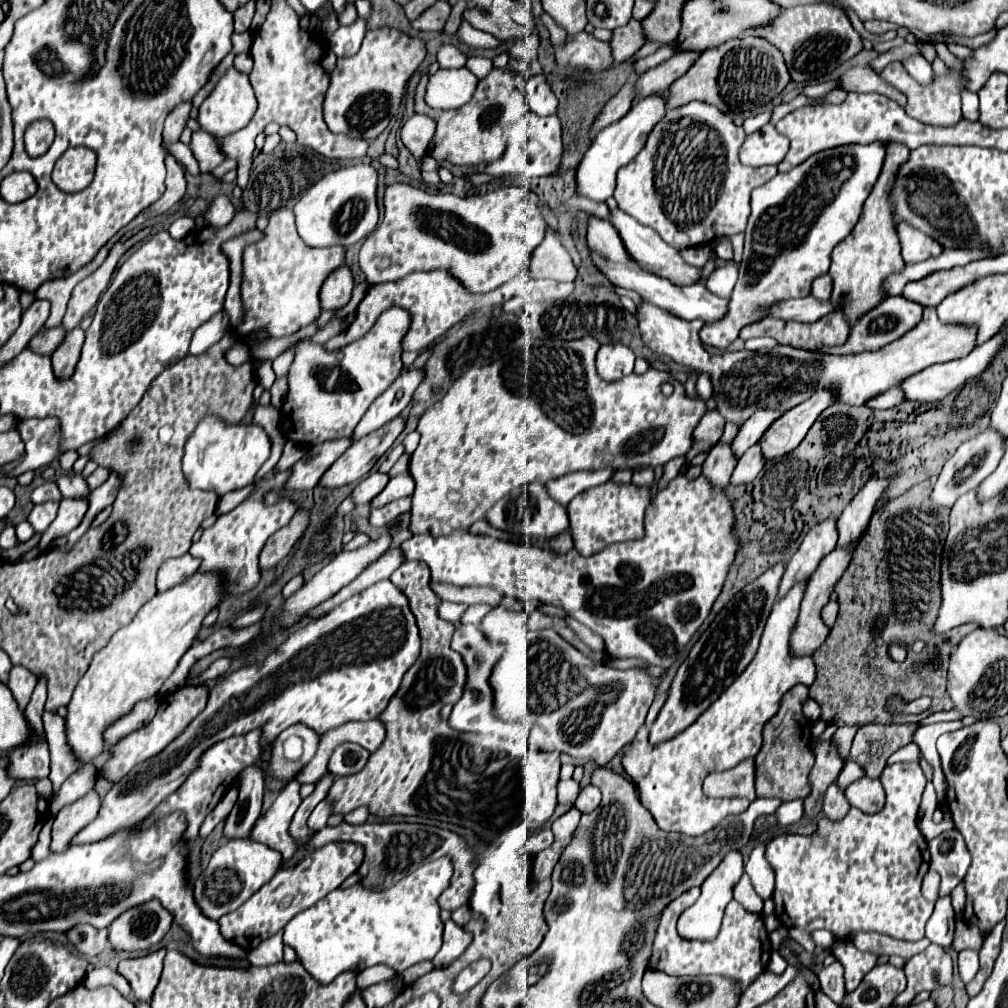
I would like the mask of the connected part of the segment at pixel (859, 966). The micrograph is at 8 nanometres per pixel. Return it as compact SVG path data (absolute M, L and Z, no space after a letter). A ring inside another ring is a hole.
M836 941L834 953L838 953L838 959L844 967L846 993L854 991L860 985L862 977L870 972L877 963L877 956L858 951L850 941Z

